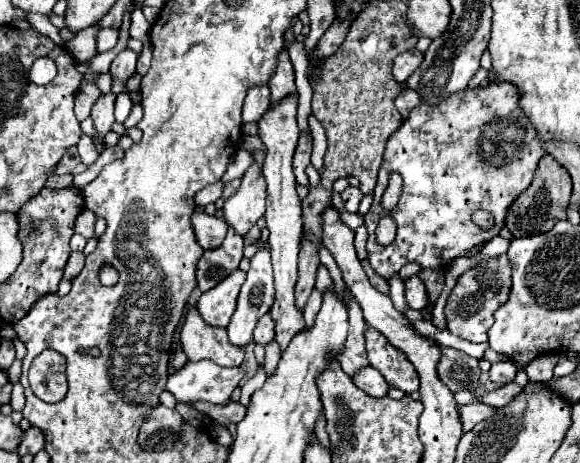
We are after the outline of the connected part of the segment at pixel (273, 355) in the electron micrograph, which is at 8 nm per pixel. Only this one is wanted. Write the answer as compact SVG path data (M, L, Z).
M273 339L264 348L265 348L265 363L263 366L267 376L269 377L271 376L271 374L273 374L273 372L275 372L277 368L277 364L281 358L280 355L281 350L275 339Z

